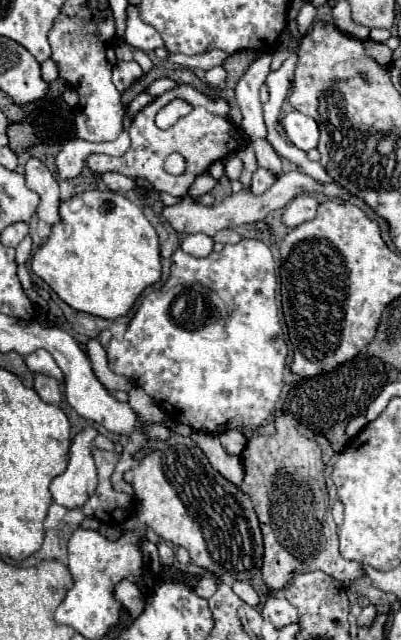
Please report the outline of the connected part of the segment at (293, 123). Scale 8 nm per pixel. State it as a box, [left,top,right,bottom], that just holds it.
[281,111,317,151]

